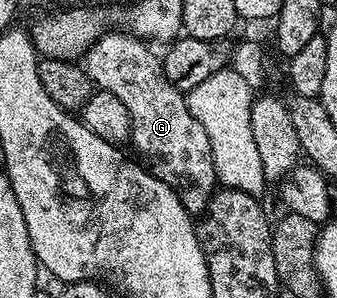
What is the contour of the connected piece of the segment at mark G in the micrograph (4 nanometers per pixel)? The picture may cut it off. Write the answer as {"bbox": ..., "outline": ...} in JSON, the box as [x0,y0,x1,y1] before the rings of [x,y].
{"bbox":[83,31,219,215],"outline":[[[107,31],[85,52],[83,68],[97,89],[111,91],[111,95],[115,95],[123,102],[123,107],[127,107],[127,115],[131,115],[131,145],[137,148],[136,156],[145,168],[155,179],[175,191],[179,203],[183,203],[190,215],[200,215],[204,213],[219,185],[211,155],[211,139],[207,139],[207,131],[203,131],[203,123],[199,123],[199,119],[191,115],[186,94],[175,88],[165,77],[162,58],[158,54],[156,57],[148,47],[150,48],[142,38],[131,33]]]}

